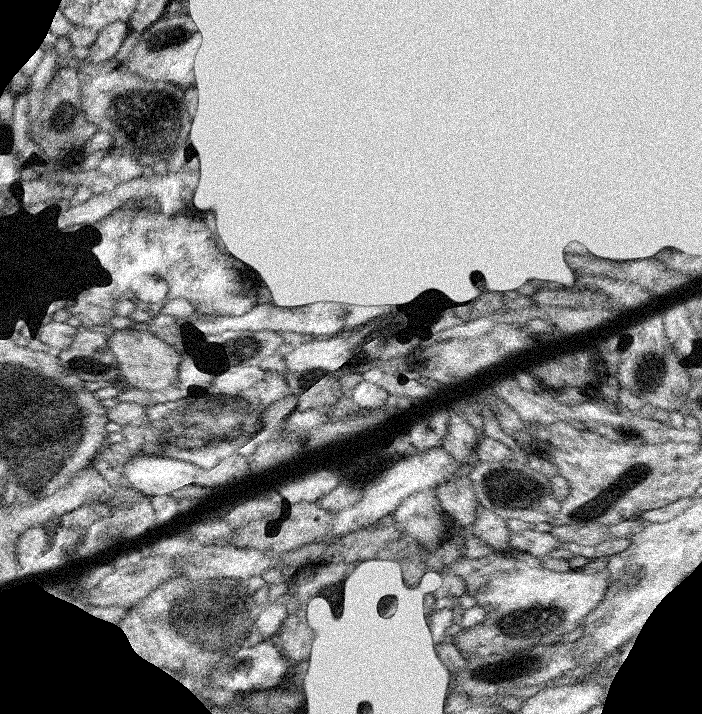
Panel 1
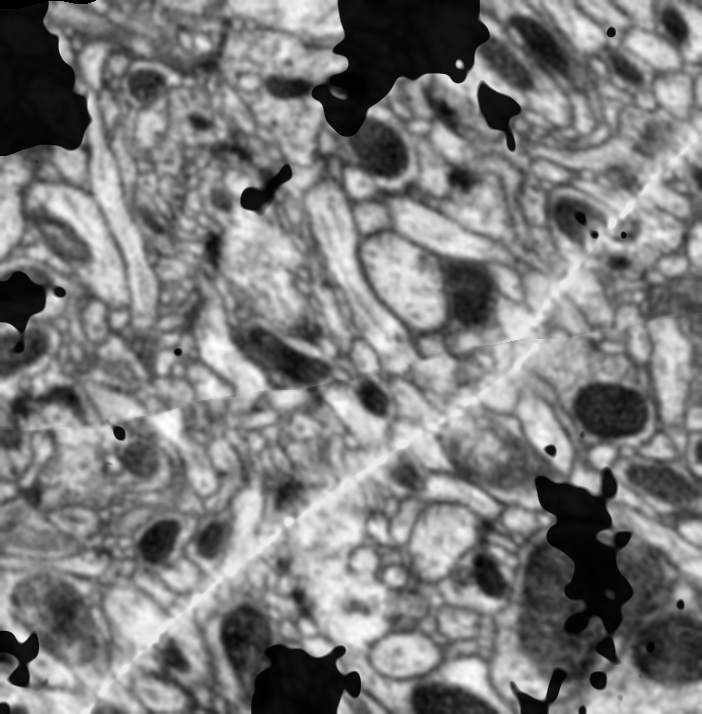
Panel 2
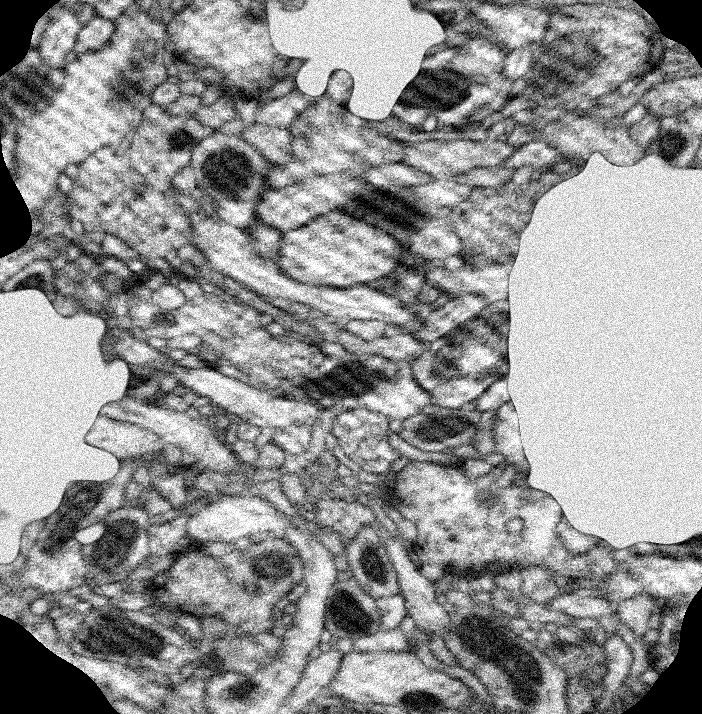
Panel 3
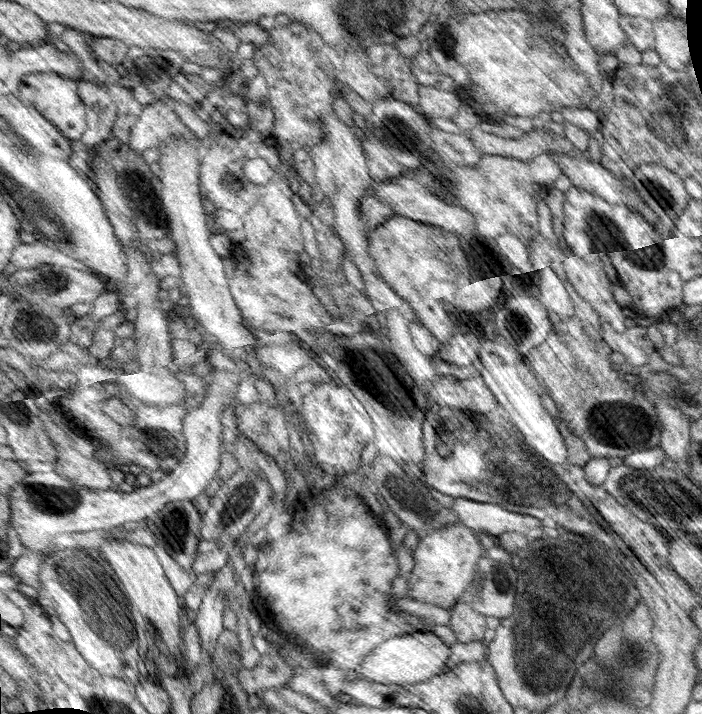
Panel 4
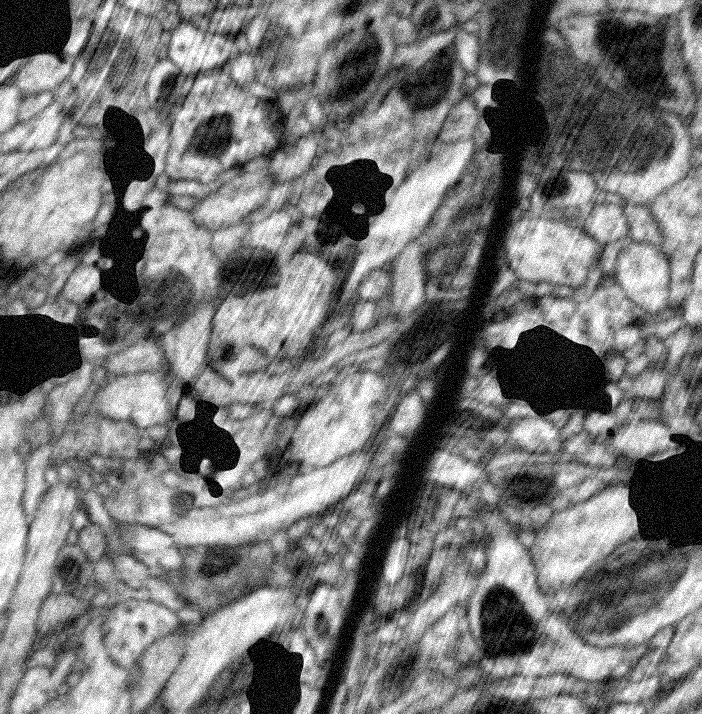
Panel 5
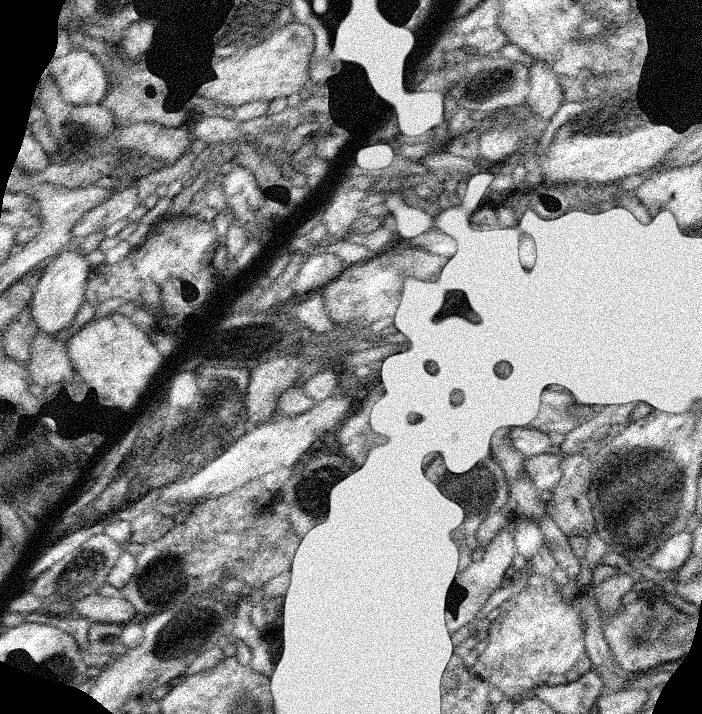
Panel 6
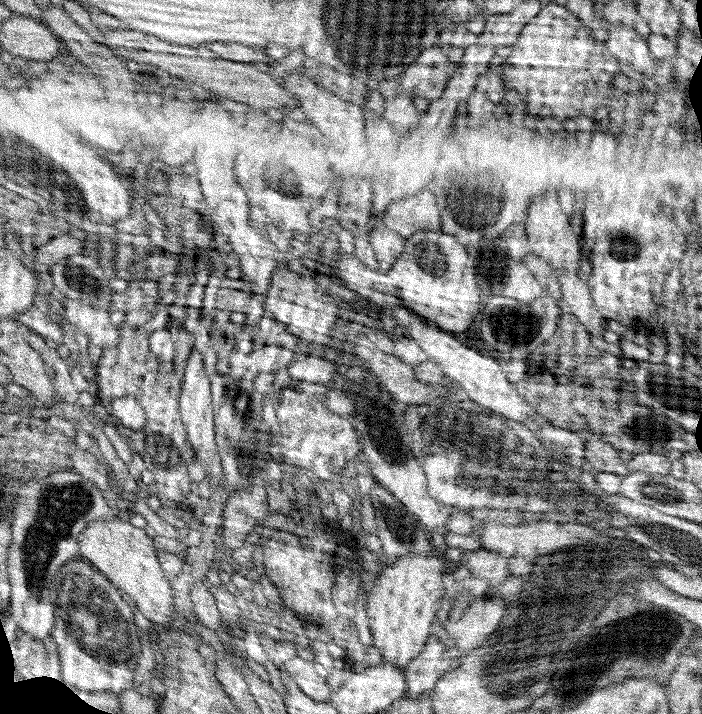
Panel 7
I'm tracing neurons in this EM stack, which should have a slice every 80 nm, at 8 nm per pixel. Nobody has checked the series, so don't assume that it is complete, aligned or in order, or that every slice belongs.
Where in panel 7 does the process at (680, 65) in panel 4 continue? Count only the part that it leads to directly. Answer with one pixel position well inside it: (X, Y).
(658, 14)

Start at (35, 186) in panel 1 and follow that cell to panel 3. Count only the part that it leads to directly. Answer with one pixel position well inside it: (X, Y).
(574, 604)

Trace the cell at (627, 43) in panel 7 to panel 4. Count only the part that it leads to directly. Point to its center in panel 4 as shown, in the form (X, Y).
(601, 21)

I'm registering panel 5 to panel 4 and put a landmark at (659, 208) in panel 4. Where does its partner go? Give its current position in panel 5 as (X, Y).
(174, 92)

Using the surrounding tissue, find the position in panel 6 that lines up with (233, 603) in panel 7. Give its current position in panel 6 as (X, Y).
(194, 162)

